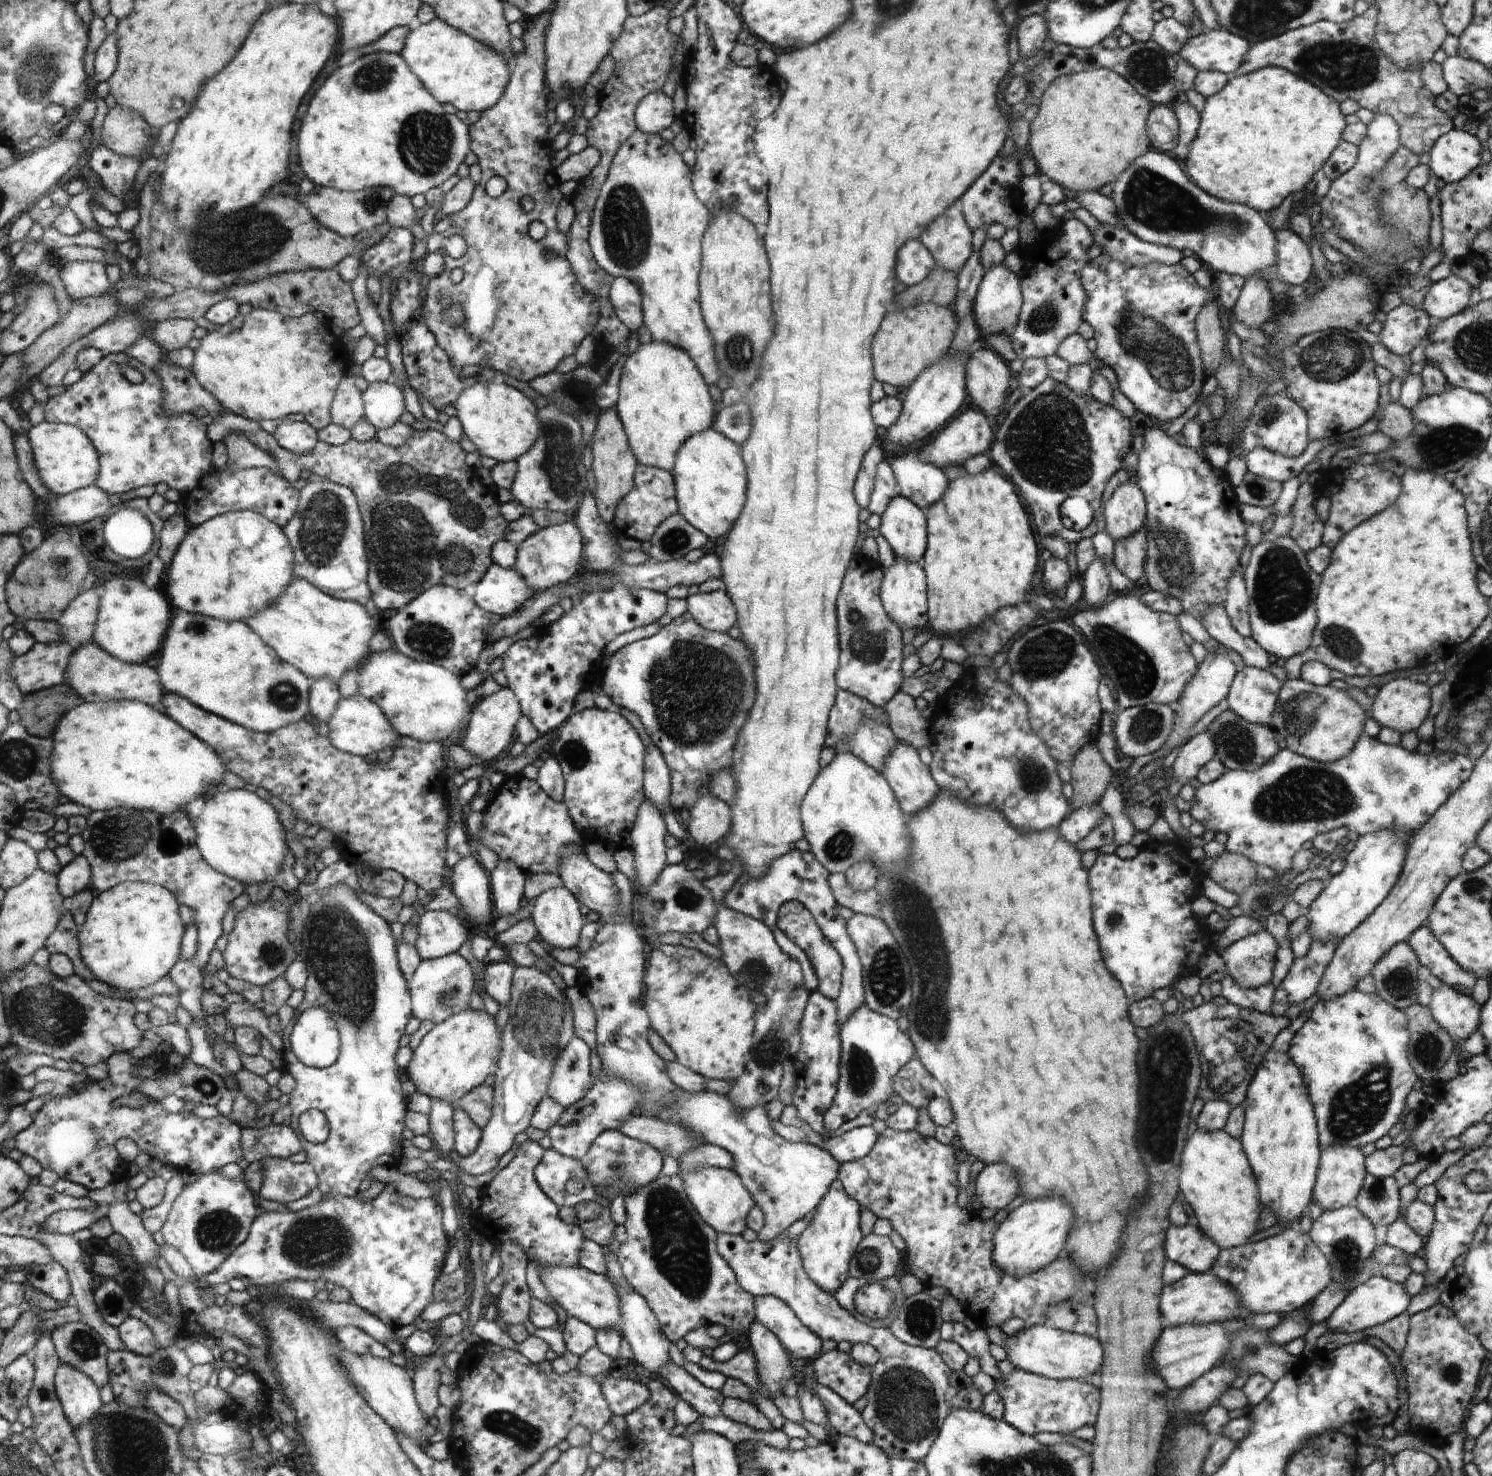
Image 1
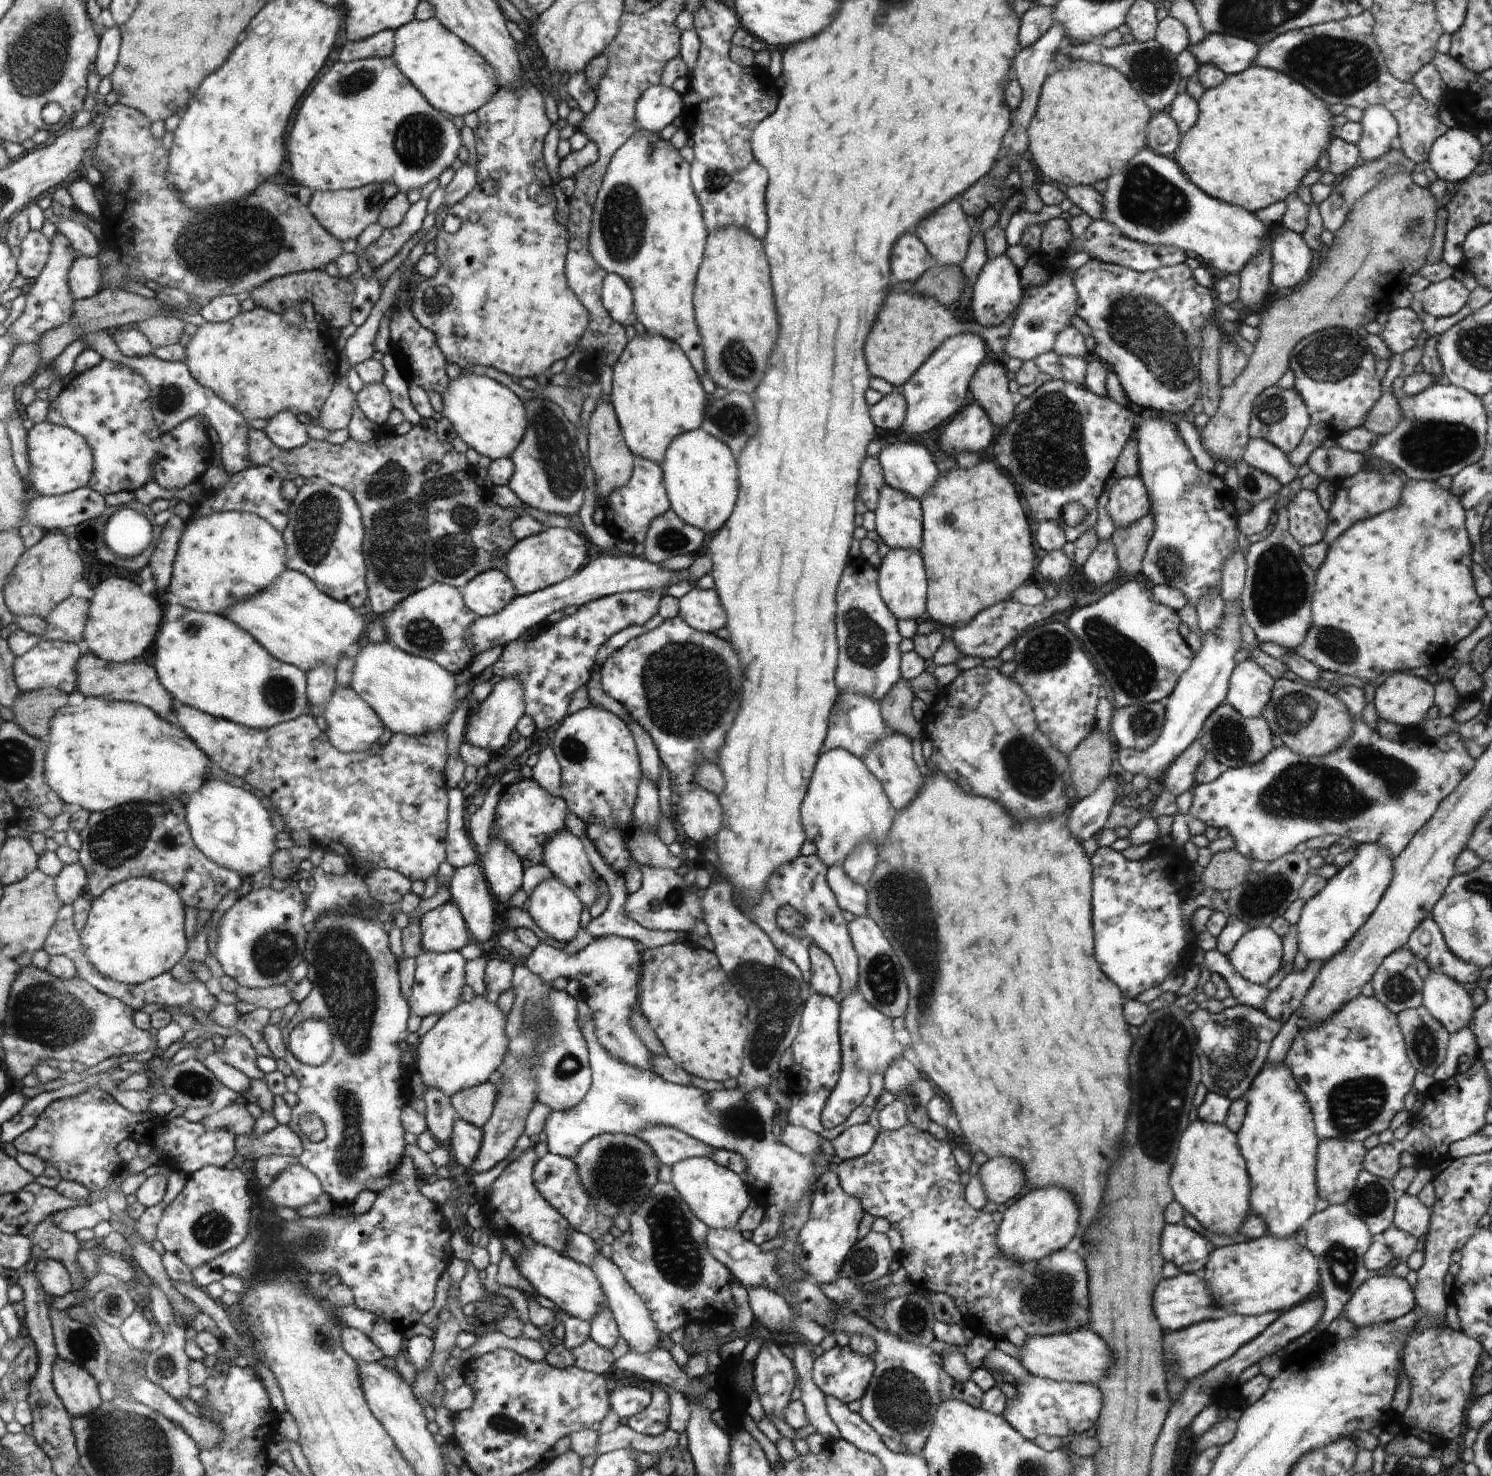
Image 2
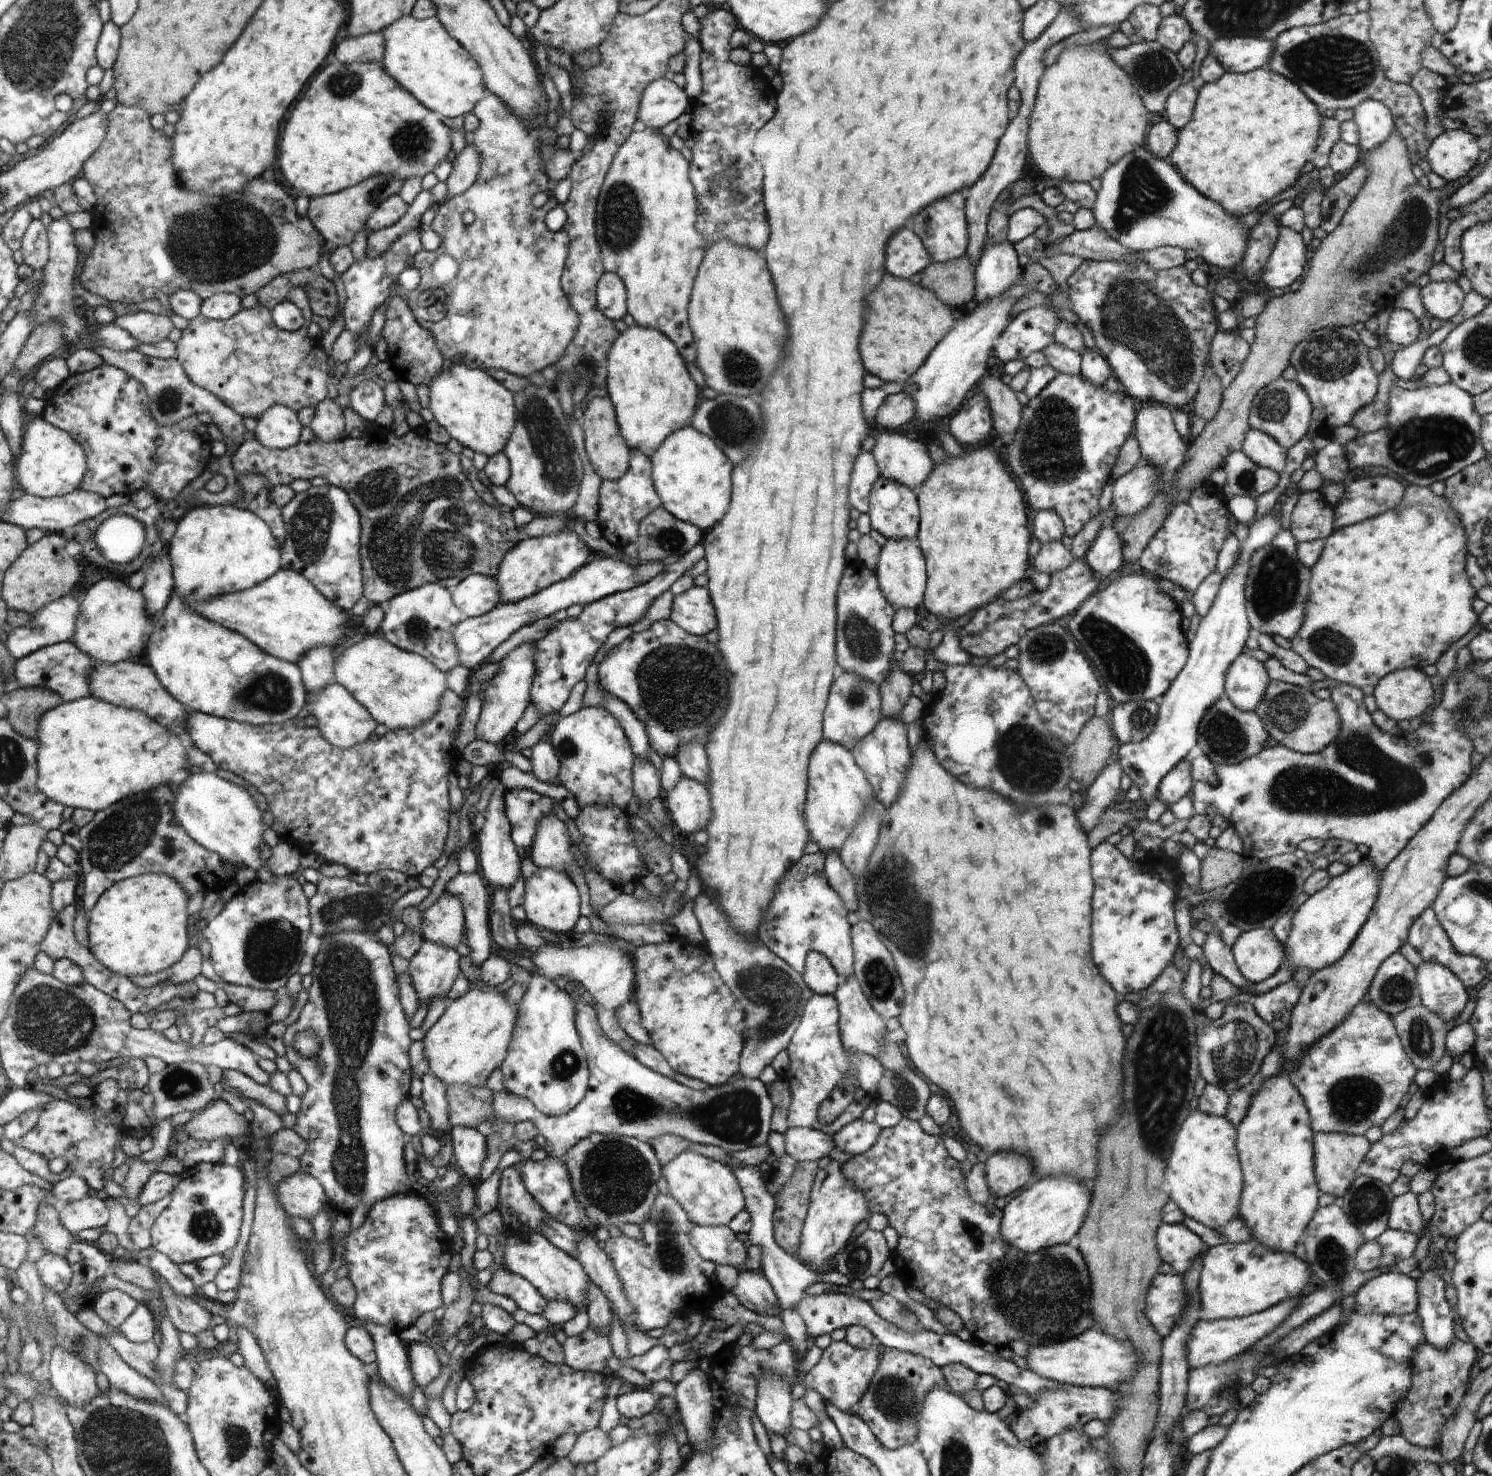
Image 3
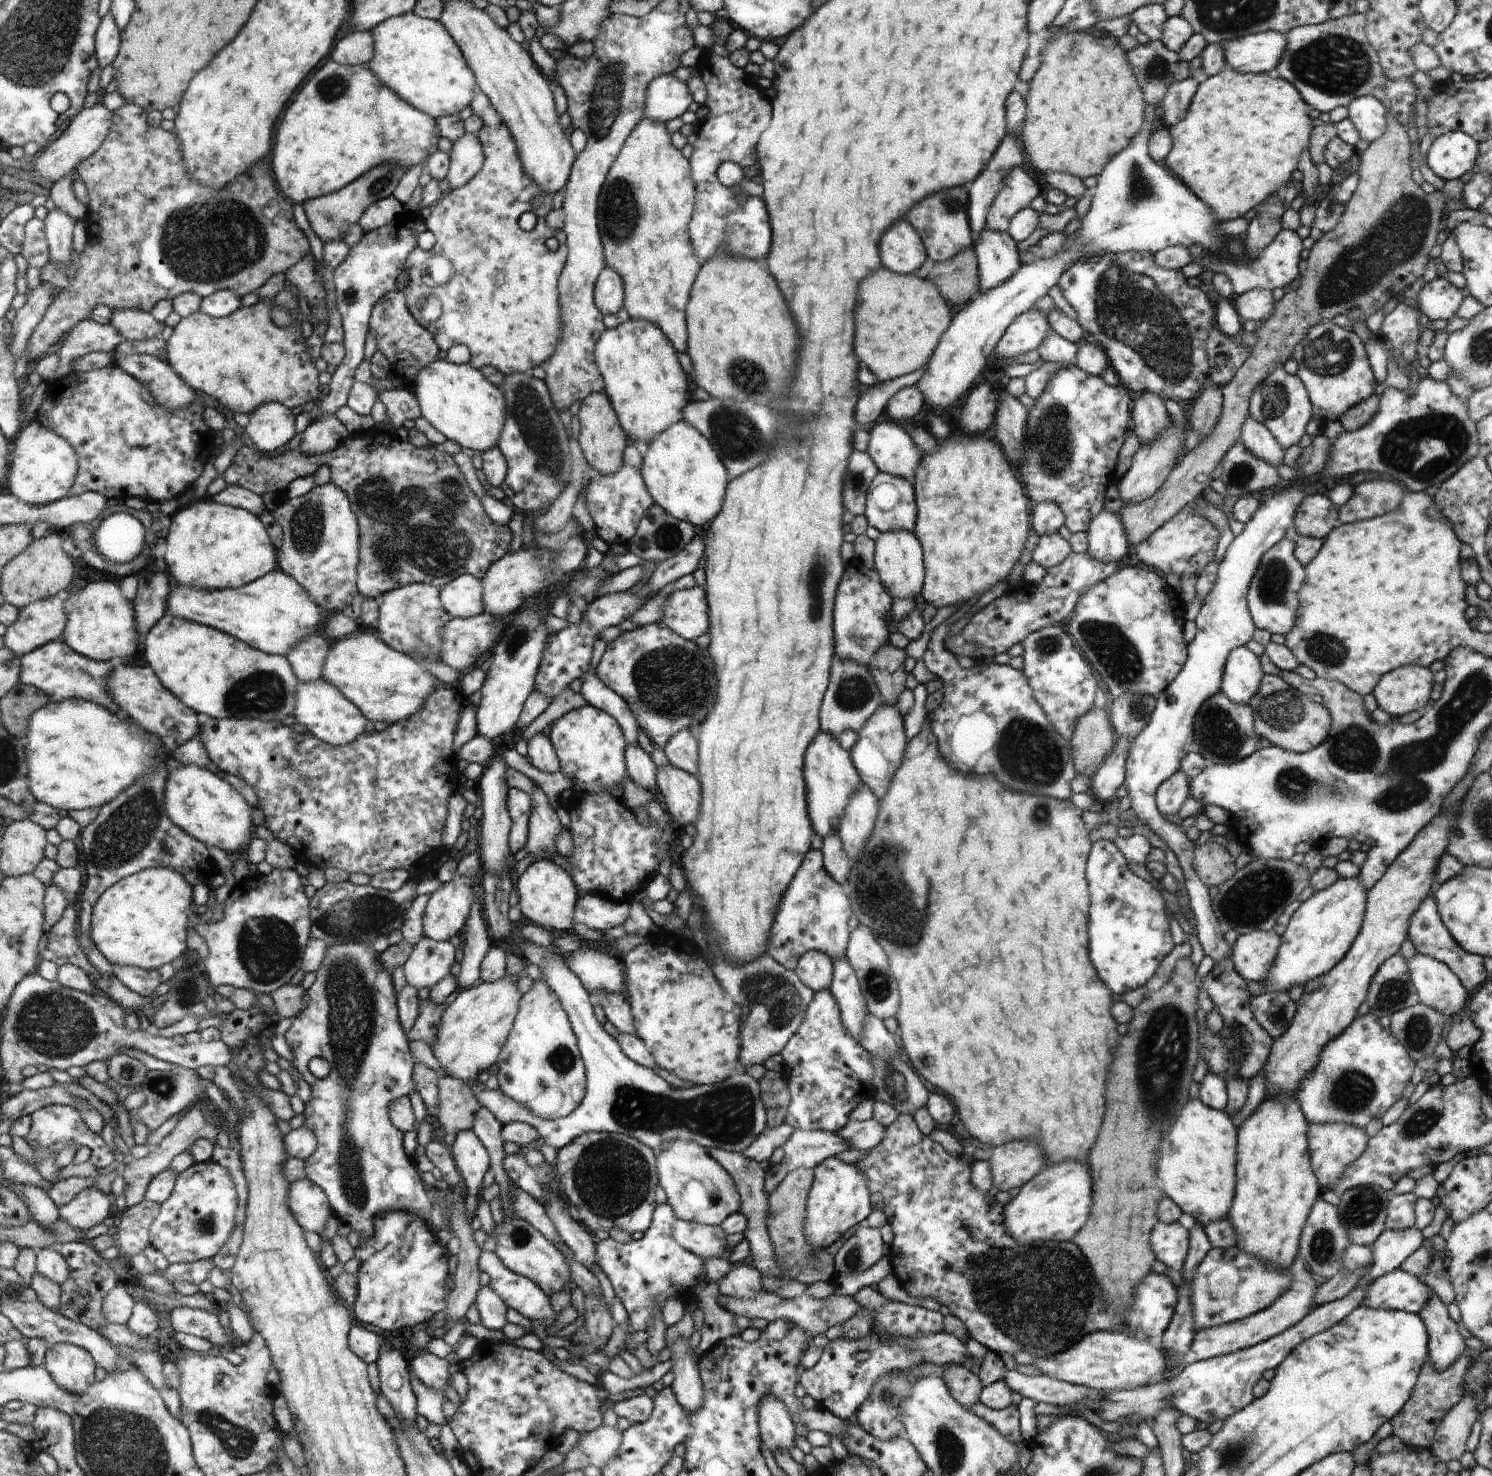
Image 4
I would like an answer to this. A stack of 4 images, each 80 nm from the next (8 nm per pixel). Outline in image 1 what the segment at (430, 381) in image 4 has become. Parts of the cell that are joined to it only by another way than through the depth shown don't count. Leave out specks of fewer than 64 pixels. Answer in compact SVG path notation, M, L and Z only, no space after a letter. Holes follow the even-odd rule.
M480 378L469 381L471 381L471 386L462 391L456 404L453 405L458 410L457 417L462 423L464 436L474 443L481 455L502 463L517 461L541 438L541 420L537 415L538 404L521 391L501 382L499 379L493 382L482 382Z

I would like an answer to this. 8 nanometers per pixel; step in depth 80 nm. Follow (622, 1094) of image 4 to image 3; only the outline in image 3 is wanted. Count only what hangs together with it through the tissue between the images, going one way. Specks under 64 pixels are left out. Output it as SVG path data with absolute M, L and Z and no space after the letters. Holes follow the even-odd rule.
M558 975L553 982L560 989L567 986L566 994L576 1006L574 1026L590 1068L590 1088L573 1110L562 1116L546 1116L538 1112L528 1098L505 1091L492 1091L494 1117L506 1122L532 1122L546 1140L543 1148L547 1156L563 1161L566 1152L574 1144L594 1133L626 1135L647 1143L664 1135L680 1136L692 1144L714 1145L728 1153L768 1143L772 1134L770 1119L774 1104L760 1079L741 1077L736 1082L712 1085L704 1090L679 1084L674 1079L654 1072L609 1040L600 1028L598 1013L588 1003L581 1001L582 994L578 992L578 984L574 980L567 975Z

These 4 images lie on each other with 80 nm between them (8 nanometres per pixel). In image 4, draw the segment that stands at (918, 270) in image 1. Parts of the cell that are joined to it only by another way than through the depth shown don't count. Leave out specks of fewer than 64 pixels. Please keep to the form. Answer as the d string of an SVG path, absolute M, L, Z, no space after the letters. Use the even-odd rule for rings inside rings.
M904 218L902 224L890 228L886 240L882 240L882 260L886 260L886 268L892 272L916 272L926 262L926 255L921 234Z

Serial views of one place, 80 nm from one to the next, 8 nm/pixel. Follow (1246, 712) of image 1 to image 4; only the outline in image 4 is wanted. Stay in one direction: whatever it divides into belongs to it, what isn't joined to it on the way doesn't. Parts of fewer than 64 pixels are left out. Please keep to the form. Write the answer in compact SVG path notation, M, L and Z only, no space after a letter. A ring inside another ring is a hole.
M1247 645L1234 648L1224 664L1221 692L1237 704L1246 704L1258 692L1264 676L1261 662Z

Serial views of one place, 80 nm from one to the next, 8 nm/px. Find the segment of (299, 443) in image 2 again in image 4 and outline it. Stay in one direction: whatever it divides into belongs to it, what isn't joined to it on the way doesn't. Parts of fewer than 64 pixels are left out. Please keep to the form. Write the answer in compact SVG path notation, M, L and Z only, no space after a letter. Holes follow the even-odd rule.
M266 402L262 406L258 406L254 412L250 412L250 415L248 415L249 422L244 427L244 432L252 440L253 446L262 453L274 452L274 450L278 450L278 448L282 448L282 446L290 442L296 435L295 413L294 410L281 403Z

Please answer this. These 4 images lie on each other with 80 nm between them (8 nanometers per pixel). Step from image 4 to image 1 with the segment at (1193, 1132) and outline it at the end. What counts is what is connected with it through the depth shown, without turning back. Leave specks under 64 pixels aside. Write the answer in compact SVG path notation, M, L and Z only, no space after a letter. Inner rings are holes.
M1197 1129L1185 1142L1178 1175L1179 1192L1184 1194L1198 1220L1197 1226L1209 1236L1220 1249L1231 1249L1253 1243L1250 1238L1259 1230L1258 1221L1264 1208L1259 1199L1258 1185L1253 1170L1248 1162L1240 1139L1230 1136L1224 1129L1204 1132Z

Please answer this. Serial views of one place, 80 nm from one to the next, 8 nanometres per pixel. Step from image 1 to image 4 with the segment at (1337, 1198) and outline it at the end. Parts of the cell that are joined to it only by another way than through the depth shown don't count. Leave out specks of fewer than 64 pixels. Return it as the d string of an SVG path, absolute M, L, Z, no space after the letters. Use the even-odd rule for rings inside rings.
M1307 1122L1306 1136L1308 1142L1308 1152L1310 1154L1310 1164L1312 1172L1323 1188L1334 1188L1338 1184L1338 1180L1342 1178L1344 1170L1356 1160L1366 1150L1368 1144L1368 1136L1365 1128L1351 1126L1350 1124L1313 1124Z

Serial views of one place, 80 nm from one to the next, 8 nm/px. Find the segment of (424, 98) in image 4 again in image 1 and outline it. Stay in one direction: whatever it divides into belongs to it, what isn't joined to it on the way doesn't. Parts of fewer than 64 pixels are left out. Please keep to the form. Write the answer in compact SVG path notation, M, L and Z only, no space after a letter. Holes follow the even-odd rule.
M438 17L410 31L400 54L439 101L464 112L492 108L512 76L513 60Z

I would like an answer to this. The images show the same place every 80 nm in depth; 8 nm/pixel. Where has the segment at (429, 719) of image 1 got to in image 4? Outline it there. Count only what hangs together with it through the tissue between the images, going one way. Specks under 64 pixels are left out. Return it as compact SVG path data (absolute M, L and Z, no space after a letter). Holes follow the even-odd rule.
M360 630L350 638L336 639L324 660L322 679L334 685L352 701L368 720L394 724L406 720L424 708L426 698L443 686L434 674L430 674L420 662L410 655L396 652L374 634Z

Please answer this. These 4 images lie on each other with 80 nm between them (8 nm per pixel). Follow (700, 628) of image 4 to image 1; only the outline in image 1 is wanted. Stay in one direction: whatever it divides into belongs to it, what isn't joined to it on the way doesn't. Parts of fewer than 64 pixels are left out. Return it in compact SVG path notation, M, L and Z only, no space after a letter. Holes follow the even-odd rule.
M724 590L700 593L691 592L686 598L688 612L711 631L726 632L736 624L736 608Z

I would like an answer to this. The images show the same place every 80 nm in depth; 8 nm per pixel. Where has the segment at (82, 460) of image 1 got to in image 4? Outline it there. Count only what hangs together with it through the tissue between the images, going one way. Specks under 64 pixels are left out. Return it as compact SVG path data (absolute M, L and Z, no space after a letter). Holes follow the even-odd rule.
M35 420L24 428L12 445L10 476L6 490L26 504L52 504L70 497L70 490L76 484L78 472L80 462L76 448L58 432Z

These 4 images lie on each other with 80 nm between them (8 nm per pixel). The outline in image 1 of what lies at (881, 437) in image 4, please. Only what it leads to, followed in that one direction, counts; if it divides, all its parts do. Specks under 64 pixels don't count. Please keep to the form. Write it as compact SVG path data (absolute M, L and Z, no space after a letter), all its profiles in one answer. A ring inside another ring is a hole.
M888 453L887 458L897 476L901 494L923 512L943 499L949 480L941 468L922 461L916 453L897 458Z

